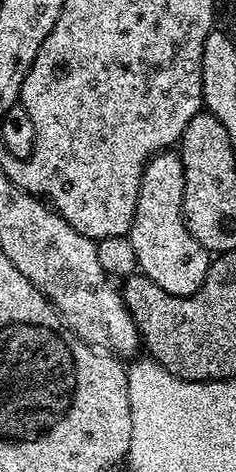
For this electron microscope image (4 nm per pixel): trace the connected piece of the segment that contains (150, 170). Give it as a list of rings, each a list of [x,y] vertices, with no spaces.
[[[165,152],[148,158],[142,172],[134,220],[126,237],[136,253],[139,273],[154,280],[158,288],[183,298],[202,288],[210,254],[190,236],[184,223],[184,169],[179,153]]]

